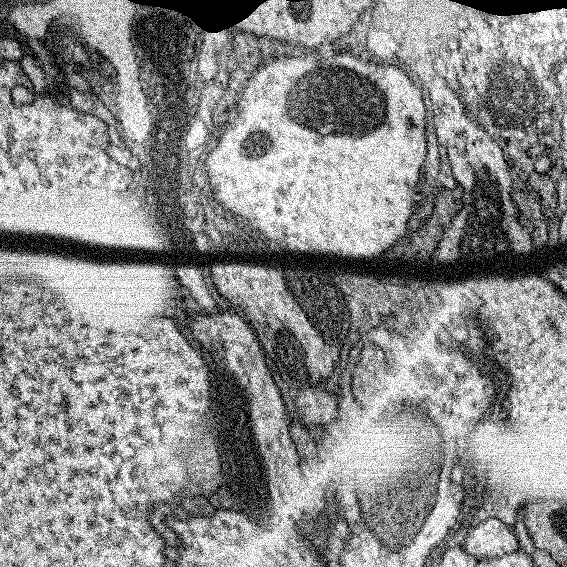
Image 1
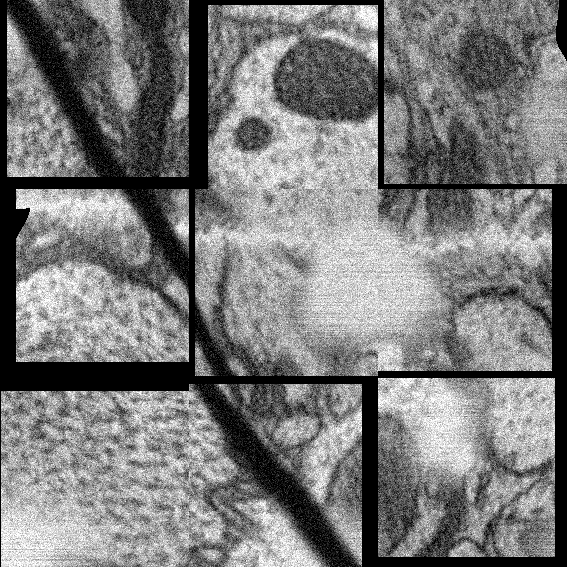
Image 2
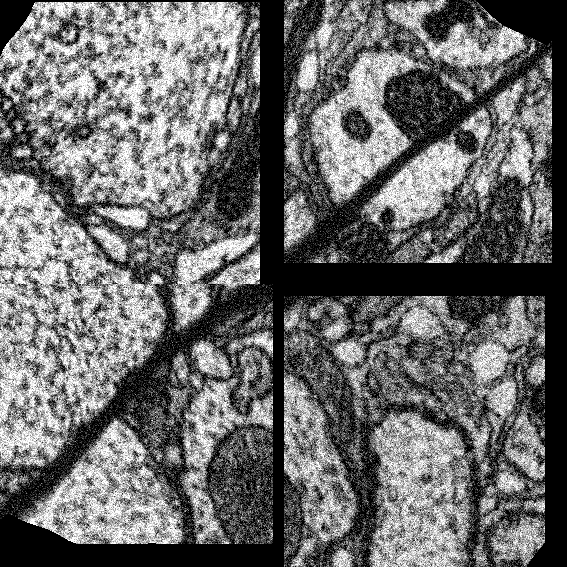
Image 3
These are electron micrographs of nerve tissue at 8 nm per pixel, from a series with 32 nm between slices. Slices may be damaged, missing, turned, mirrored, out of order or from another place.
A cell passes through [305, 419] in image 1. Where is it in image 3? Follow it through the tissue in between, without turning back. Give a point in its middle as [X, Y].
[206, 358]

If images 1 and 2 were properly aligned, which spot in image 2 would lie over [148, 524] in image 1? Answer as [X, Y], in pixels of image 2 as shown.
[206, 503]

